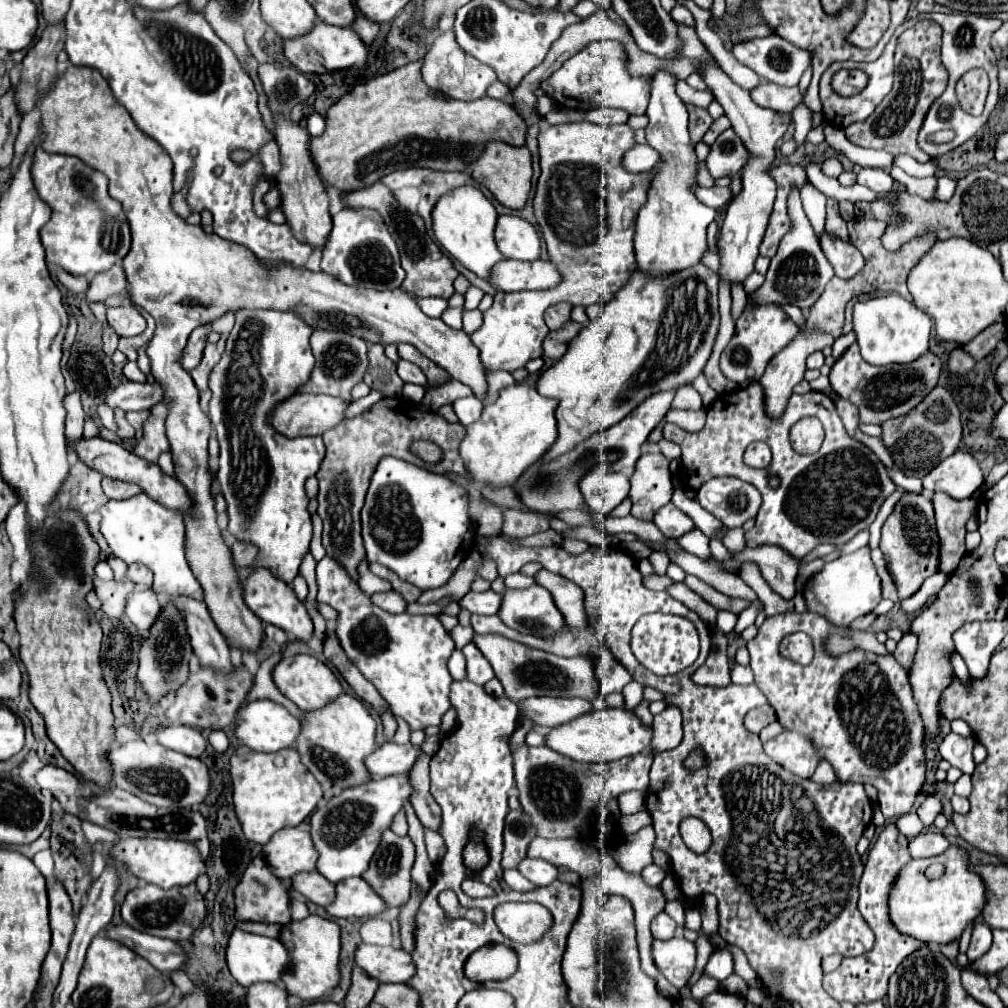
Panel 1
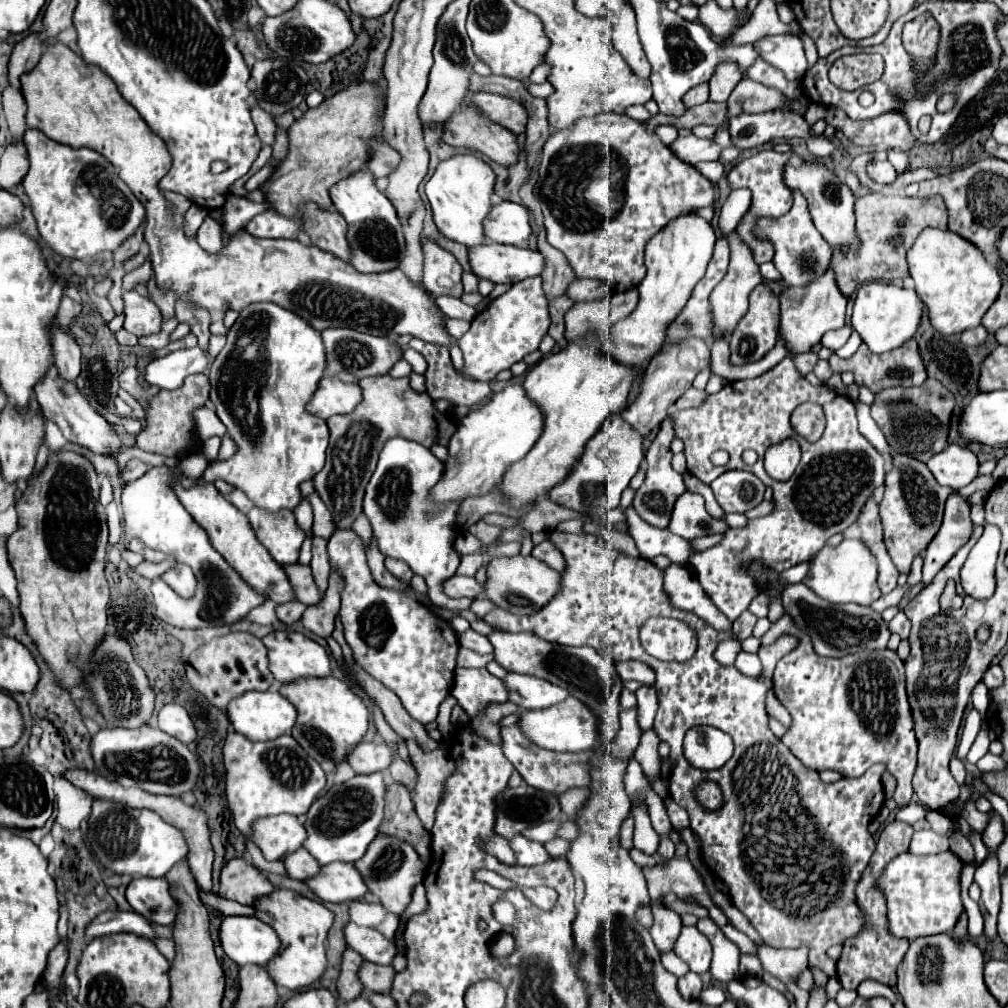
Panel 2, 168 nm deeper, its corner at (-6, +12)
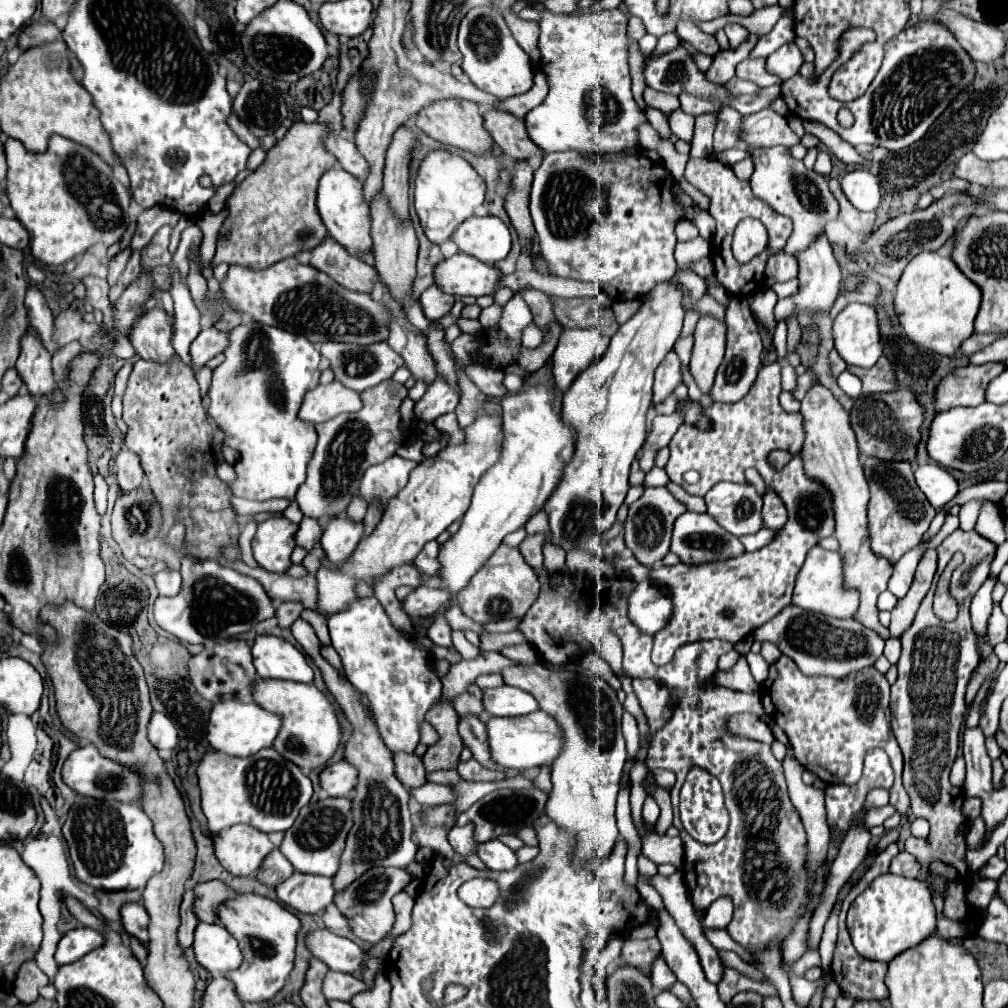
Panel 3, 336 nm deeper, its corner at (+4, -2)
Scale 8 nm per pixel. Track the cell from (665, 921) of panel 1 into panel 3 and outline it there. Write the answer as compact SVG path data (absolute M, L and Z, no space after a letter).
M658 957L658 959L654 961L650 981L652 981L652 985L654 985L658 991L668 991L668 989L676 983L676 977L674 977L672 971L664 965L664 959L662 959L662 957Z

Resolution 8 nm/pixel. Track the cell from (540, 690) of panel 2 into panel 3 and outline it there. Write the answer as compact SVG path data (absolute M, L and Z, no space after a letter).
M502 685L496 689L482 689L482 703L484 713L496 717L518 717L528 715L538 709L536 699L522 689Z

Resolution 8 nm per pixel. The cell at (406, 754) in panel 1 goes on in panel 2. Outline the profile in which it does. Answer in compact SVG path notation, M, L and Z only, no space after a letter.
M382 741L382 743L360 743L352 749L348 755L348 763L354 767L356 773L374 773L374 771L384 771L390 767L394 759L394 751Z

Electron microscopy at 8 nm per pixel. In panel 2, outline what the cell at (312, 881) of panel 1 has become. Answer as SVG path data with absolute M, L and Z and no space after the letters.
M298 849L296 853L288 855L284 859L284 865L286 865L288 875L298 881L308 881L310 877L316 877L322 869L318 861L314 861L314 857L306 849Z

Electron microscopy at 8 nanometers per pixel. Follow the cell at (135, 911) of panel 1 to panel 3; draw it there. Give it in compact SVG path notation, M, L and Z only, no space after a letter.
M126 903L120 913L122 913L124 929L130 935L134 935L142 945L146 945L148 943L148 923L150 923L146 909L138 903Z

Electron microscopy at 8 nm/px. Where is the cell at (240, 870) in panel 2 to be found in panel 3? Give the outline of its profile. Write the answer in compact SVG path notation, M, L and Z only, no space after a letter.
M208 881L208 883L198 883L194 887L194 915L196 919L204 923L216 923L216 907L230 899L234 893L222 883L222 881Z

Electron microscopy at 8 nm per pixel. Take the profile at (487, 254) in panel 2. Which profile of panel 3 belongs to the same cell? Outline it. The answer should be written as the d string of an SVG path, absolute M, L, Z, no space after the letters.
M464 253L440 261L434 271L436 285L452 297L490 295L502 275L496 267L486 265Z

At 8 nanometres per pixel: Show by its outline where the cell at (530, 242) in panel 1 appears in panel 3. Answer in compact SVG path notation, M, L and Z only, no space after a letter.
M486 215L466 219L452 233L452 241L466 255L472 255L488 265L504 259L510 251L510 231L502 219Z

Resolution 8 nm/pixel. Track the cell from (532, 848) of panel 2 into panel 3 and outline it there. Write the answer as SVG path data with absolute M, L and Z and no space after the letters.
M492 839L492 843L478 843L478 857L492 871L510 871L518 865L514 851L498 839Z

